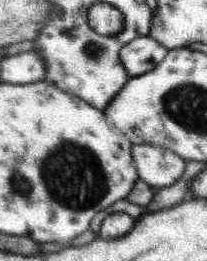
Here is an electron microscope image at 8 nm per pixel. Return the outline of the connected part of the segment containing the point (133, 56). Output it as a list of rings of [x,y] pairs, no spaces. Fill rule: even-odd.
[[[140,36],[129,41],[119,51],[119,58],[130,77],[152,71],[169,52],[150,36]]]

